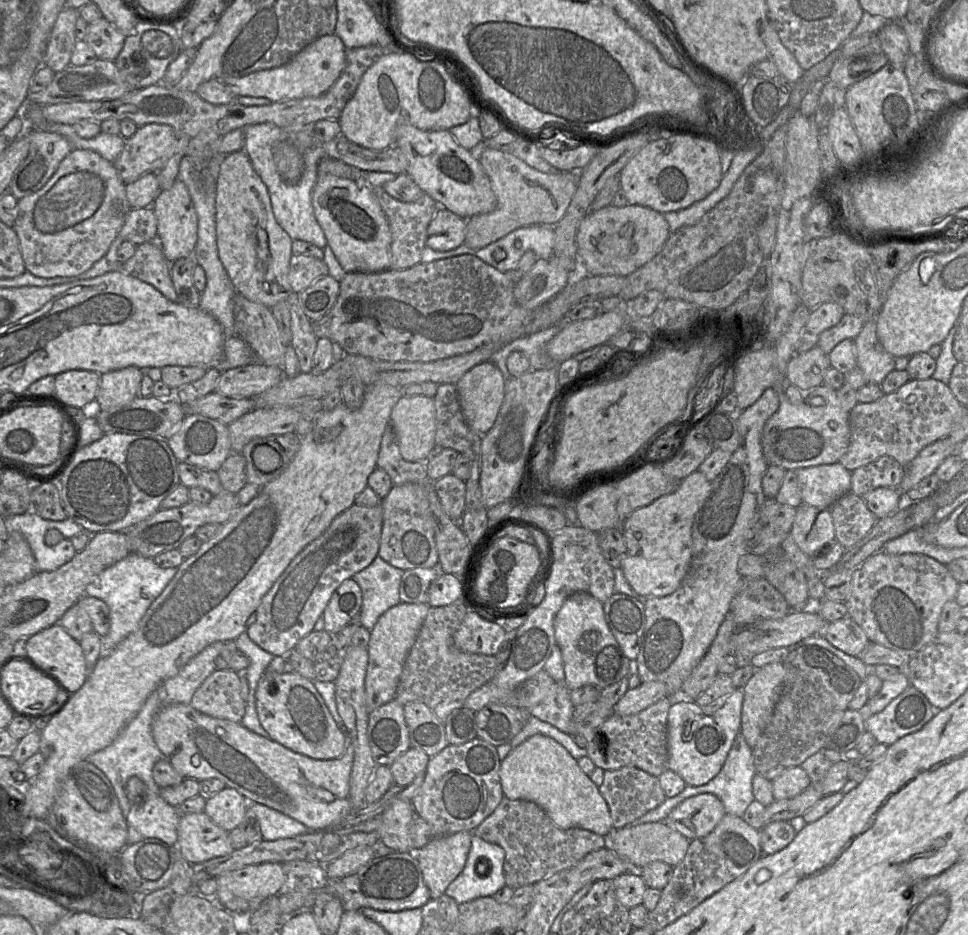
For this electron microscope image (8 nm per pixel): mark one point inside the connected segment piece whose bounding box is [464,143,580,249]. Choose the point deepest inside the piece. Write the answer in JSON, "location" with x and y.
{"location":[525,196]}

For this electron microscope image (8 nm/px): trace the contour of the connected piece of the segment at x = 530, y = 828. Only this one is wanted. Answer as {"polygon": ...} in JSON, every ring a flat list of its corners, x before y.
{"polygon":[[505,796,494,812,471,833,503,848,505,851,503,872,506,885,514,890,526,885,534,885,540,880,570,869,587,854,605,846,603,836,581,828,559,828,534,802,510,800]]}

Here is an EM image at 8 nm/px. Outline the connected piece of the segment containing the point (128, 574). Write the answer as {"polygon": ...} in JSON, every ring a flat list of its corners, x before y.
{"polygon":[[131,553,105,569,86,587,86,596,104,601,110,610,110,628,108,633,101,637,101,656,112,652,137,628,152,602,163,592,177,571,178,568,160,568,153,558]]}

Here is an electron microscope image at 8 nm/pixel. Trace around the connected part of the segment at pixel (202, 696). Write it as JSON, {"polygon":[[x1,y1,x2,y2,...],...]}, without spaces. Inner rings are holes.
{"polygon":[[216,669,196,690,190,705,205,715,241,723,247,707,240,694,241,676,232,670]]}

